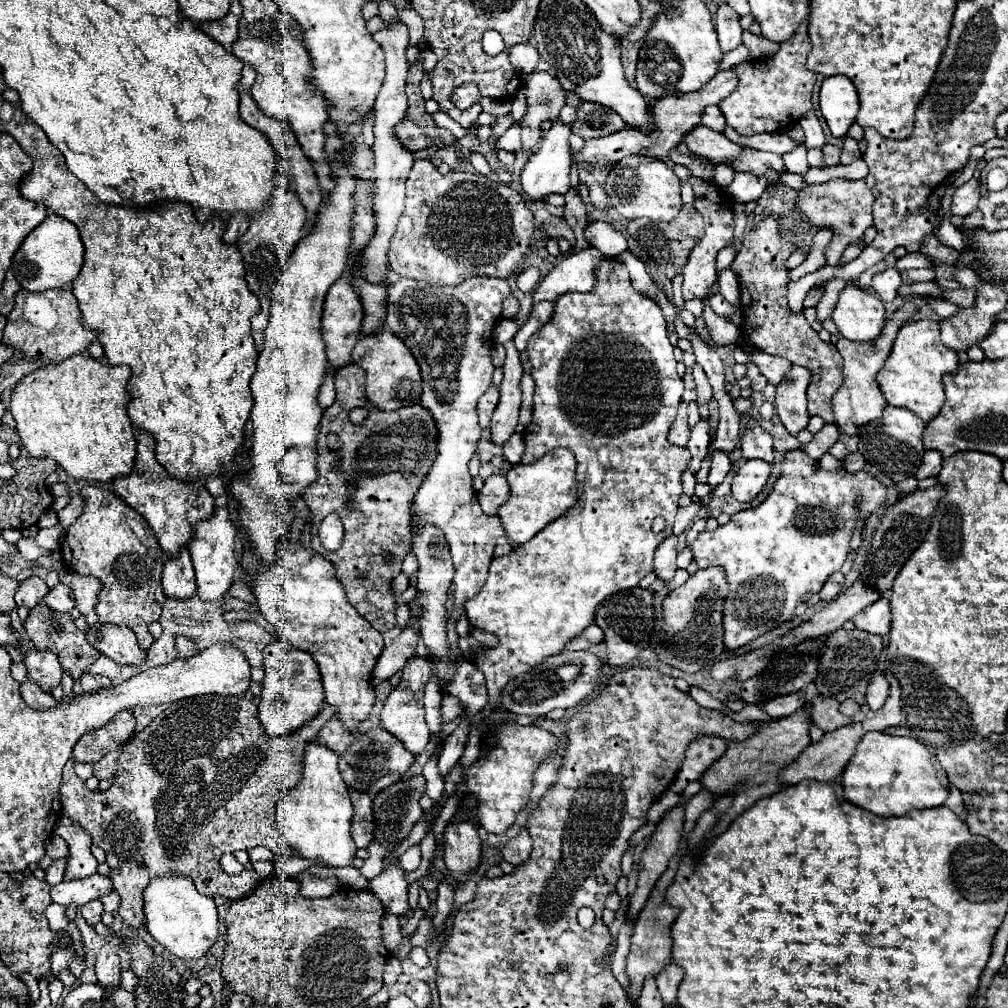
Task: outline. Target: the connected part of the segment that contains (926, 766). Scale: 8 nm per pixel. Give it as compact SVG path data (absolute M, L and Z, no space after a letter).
M867 732L843 772L845 798L877 816L903 816L913 808L937 808L949 796L949 778L937 756L917 738Z

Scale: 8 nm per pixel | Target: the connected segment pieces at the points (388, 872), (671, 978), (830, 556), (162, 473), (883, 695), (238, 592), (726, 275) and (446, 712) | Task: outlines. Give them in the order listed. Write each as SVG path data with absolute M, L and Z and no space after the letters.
M399 864L385 868L377 878L369 880L369 890L383 902L387 914L405 916L409 912L407 902L407 880Z
M677 964L665 966L661 970L661 974L657 976L657 988L659 988L659 994L661 994L665 1006L677 1004L677 988L679 988L681 980L683 980L683 970L679 970Z
M791 450L779 462L779 478L771 494L755 508L741 510L731 516L731 520L719 526L715 532L701 532L693 542L693 558L699 568L721 566L725 568L729 580L729 594L723 606L723 628L725 628L725 648L735 650L757 636L769 632L777 624L791 620L795 606L807 602L813 594L821 590L825 580L841 570L847 552L851 550L851 538L857 520L867 520L871 514L887 500L887 486L865 470L823 470L817 460L809 458L803 450Z
M139 432L137 436L137 458L135 468L129 476L115 478L113 480L115 494L131 506L135 512L139 512L147 524L151 526L155 540L159 542L159 548L169 556L175 558L183 548L189 546L189 542L195 536L195 524L199 520L205 520L213 516L215 500L207 492L203 482L187 484L183 480L175 480L167 474L167 470L157 462L155 458L155 438L147 432Z
M875 672L869 686L867 686L867 704L869 704L869 708L873 712L879 710L887 702L887 696L889 696L889 682L881 672Z
M235 582L235 584L229 588L227 594L233 596L233 598L243 600L243 602L247 602L247 604L255 604L255 602L257 602L255 594L253 594L253 592L247 588L247 584L243 584L243 582Z
M723 268L719 272L719 294L727 302L739 306L739 284L737 284L737 276L731 268Z
M451 696L441 698L441 722L451 722L451 720L459 718L461 712L463 712L463 706L459 704L459 700L455 700Z

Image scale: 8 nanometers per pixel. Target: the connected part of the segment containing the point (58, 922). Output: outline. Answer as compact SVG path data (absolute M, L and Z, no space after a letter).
M51 904L51 906L45 910L45 916L47 916L47 920L49 920L49 928L51 928L53 932L63 932L63 930L65 930L65 932L71 936L73 946L75 946L75 948L79 948L77 952L81 952L81 954L79 954L79 958L83 958L83 956L85 956L85 952L83 952L81 936L79 936L79 932L77 932L75 924L73 924L73 922L69 922L69 920L65 918L65 908L63 908L63 906L59 906L59 904Z

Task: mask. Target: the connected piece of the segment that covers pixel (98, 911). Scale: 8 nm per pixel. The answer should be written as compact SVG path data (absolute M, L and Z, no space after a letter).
M91 900L89 904L85 904L85 906L81 908L81 914L83 914L83 918L85 918L87 924L95 926L95 924L101 920L101 914L103 914L103 904L101 904L101 900Z

